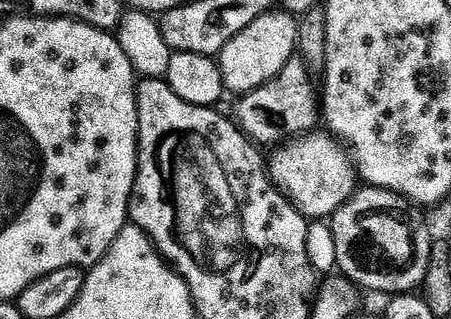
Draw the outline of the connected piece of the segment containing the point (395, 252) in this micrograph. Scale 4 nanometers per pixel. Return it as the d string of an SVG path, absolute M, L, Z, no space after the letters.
M362 187L331 217L340 275L357 288L390 294L420 289L435 243L425 220L410 201L386 188Z

